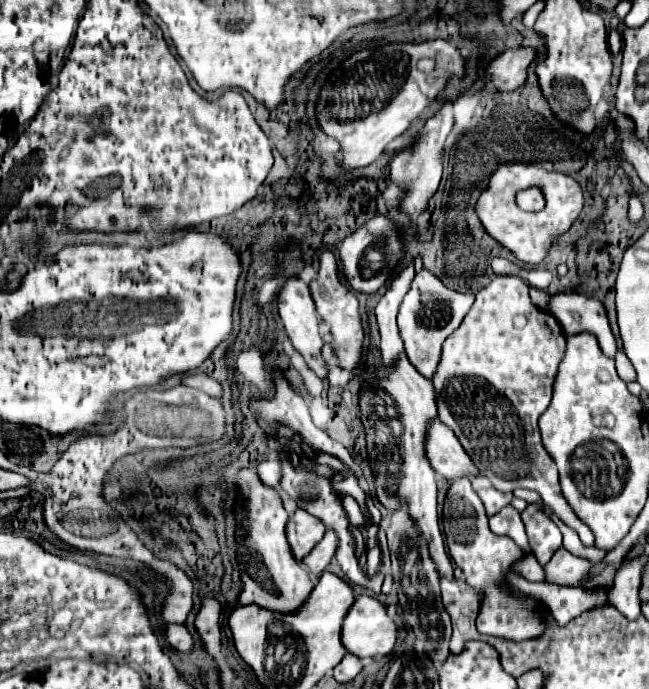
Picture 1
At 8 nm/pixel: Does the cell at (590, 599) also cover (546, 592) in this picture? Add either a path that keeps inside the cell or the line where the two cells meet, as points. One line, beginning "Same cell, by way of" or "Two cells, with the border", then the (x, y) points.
Same cell, by way of (559, 596)

